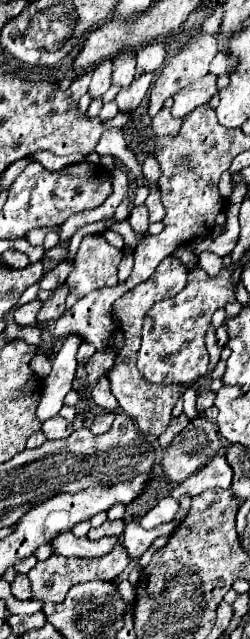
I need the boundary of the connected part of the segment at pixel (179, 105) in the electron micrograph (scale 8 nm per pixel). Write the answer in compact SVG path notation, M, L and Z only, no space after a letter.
M206 74L204 78L196 80L194 84L188 84L174 96L174 106L172 106L172 116L174 118L184 118L192 110L196 110L202 104L208 104L210 98L218 92L216 88L216 76Z

